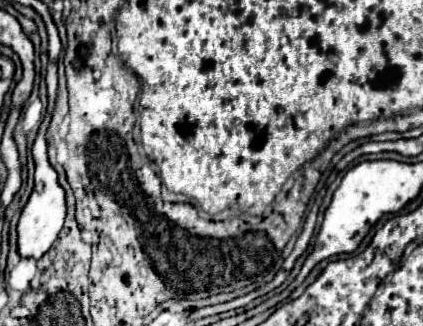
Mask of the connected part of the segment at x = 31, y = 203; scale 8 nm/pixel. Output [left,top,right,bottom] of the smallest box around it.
[17,159,65,259]

